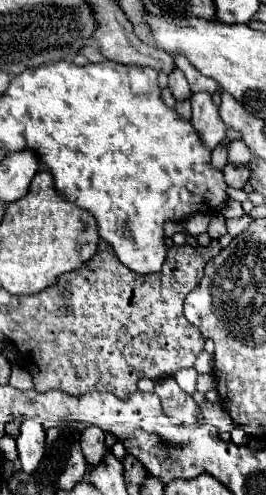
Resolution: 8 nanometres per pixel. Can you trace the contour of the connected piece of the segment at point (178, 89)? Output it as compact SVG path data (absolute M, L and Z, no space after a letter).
M177 68L169 74L169 86L171 86L171 92L173 92L173 96L175 96L177 100L185 100L185 98L191 96L189 84L187 84L183 72L177 70Z

